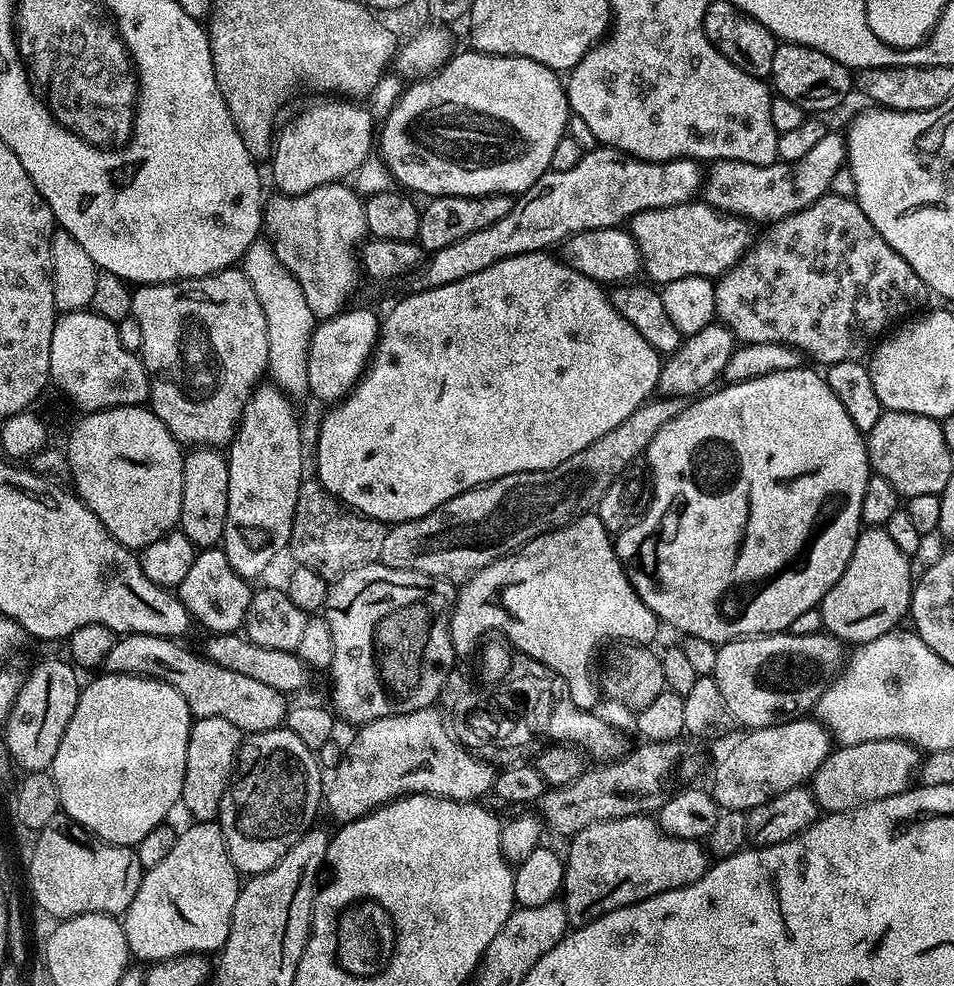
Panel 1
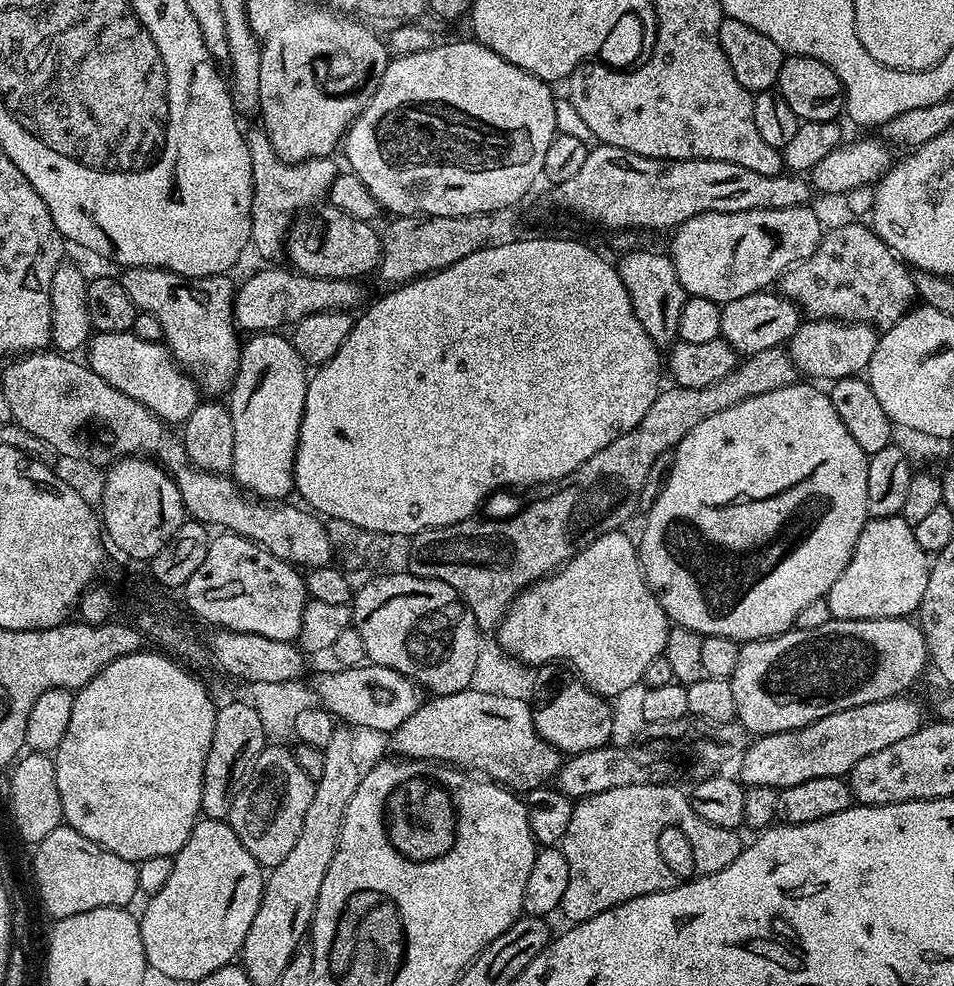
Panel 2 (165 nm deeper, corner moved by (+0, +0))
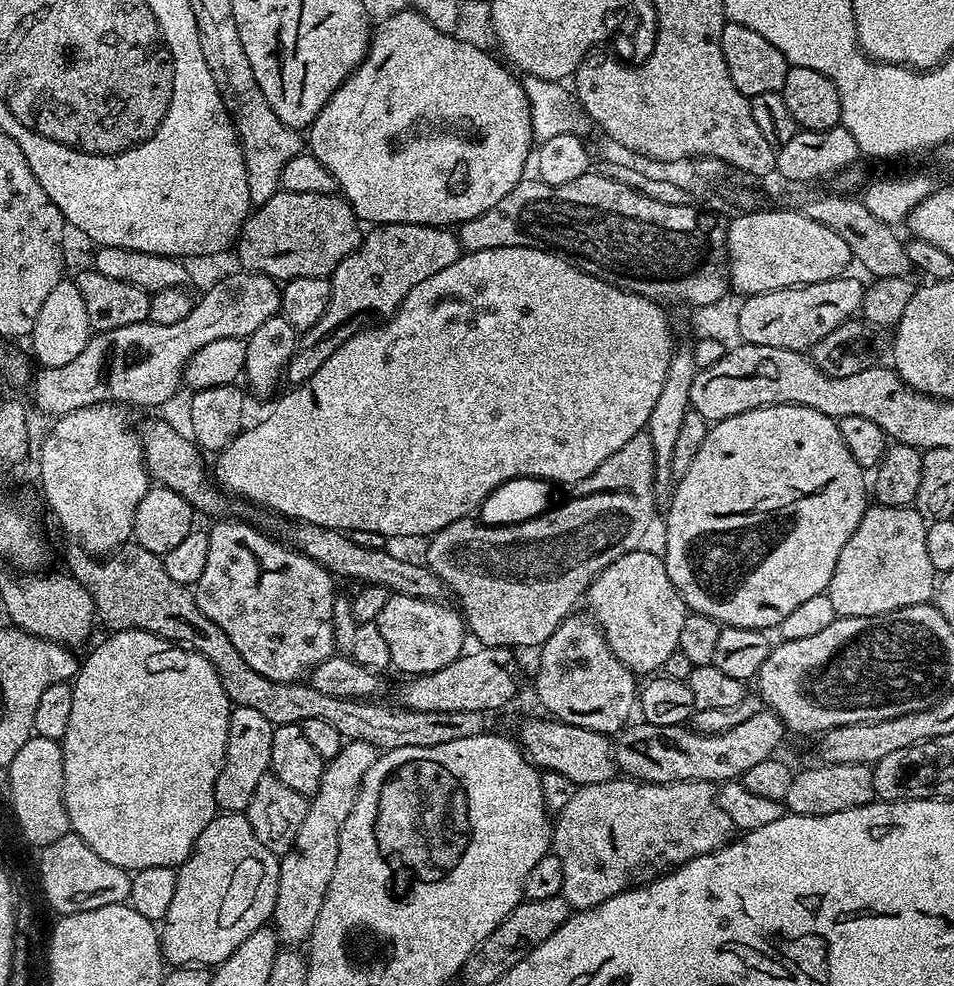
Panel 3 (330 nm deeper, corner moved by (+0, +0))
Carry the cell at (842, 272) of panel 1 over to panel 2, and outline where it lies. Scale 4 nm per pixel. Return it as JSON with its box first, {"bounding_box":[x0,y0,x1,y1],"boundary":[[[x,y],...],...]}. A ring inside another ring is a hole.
{"bounding_box":[782,222,917,330],"boundary":[[[864,222],[840,224],[823,233],[820,244],[810,258],[792,265],[782,277],[783,295],[802,309],[805,317],[814,320],[857,320],[859,324],[871,324],[880,330],[887,330],[897,324],[917,299],[913,273],[904,260],[879,239],[873,229]]]}

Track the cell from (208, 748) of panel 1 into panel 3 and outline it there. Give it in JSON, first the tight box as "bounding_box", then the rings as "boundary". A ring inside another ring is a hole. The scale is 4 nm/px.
{"bounding_box":[216,706,273,812],"boundary":[[[250,706],[233,707],[228,723],[224,765],[216,783],[216,806],[220,812],[244,812],[250,798],[254,798],[254,789],[258,787],[258,782],[269,775],[272,767],[270,742],[273,727],[270,721],[262,718],[262,714],[258,714],[258,710],[250,710]]]}

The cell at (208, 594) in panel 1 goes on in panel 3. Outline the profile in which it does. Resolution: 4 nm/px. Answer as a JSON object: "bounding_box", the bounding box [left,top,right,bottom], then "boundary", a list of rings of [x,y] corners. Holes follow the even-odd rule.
{"bounding_box":[194,518,338,684],"boundary":[[[224,518],[207,529],[210,550],[206,557],[206,570],[194,585],[198,610],[230,638],[234,650],[256,670],[274,682],[290,684],[307,677],[316,665],[329,660],[336,652],[334,642],[334,602],[338,595],[337,581],[318,562],[306,558],[287,543],[279,544],[264,532],[244,524],[240,518]]]}

